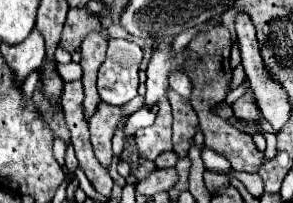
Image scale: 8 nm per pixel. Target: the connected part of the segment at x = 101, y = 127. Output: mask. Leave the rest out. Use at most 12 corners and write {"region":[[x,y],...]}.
{"region":[[144,100],[122,106],[100,102],[90,118],[90,138],[98,162],[112,162],[118,124]]}

